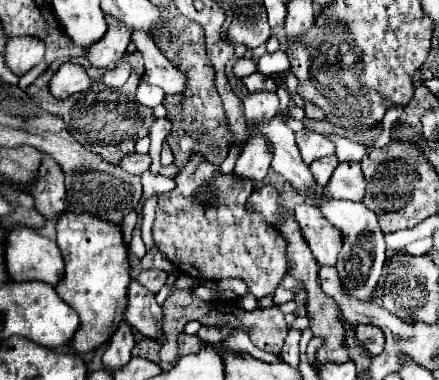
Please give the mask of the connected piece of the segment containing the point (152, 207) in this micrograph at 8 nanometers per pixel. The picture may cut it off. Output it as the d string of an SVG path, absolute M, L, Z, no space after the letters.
M155 193L148 199L143 207L143 225L142 225L142 240L146 250L150 251L155 247L152 238L152 226L155 220L155 211L157 206L158 194Z

